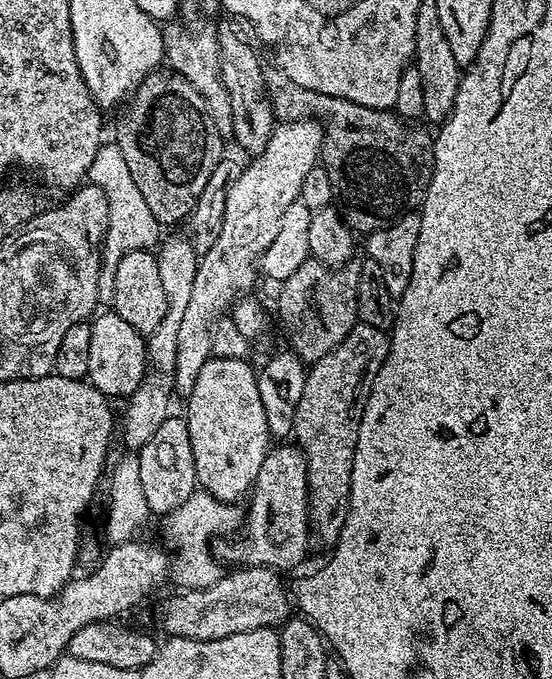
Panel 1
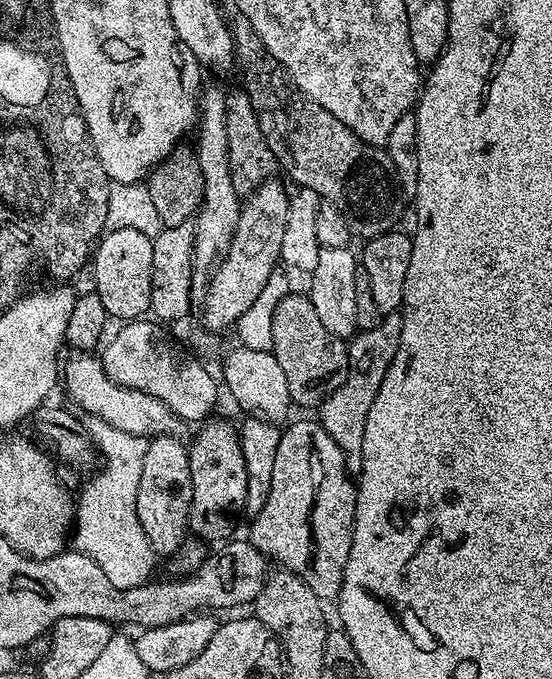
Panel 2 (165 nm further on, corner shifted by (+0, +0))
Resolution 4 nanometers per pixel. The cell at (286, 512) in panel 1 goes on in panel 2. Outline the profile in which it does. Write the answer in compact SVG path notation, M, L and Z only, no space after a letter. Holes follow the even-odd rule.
M324 432L314 438L314 457L318 465L316 497L312 507L312 567L310 569L310 590L333 592L340 590L340 583L346 570L346 562L350 558L350 546L354 534L354 518L356 517L357 481L348 470L348 459L344 451Z

